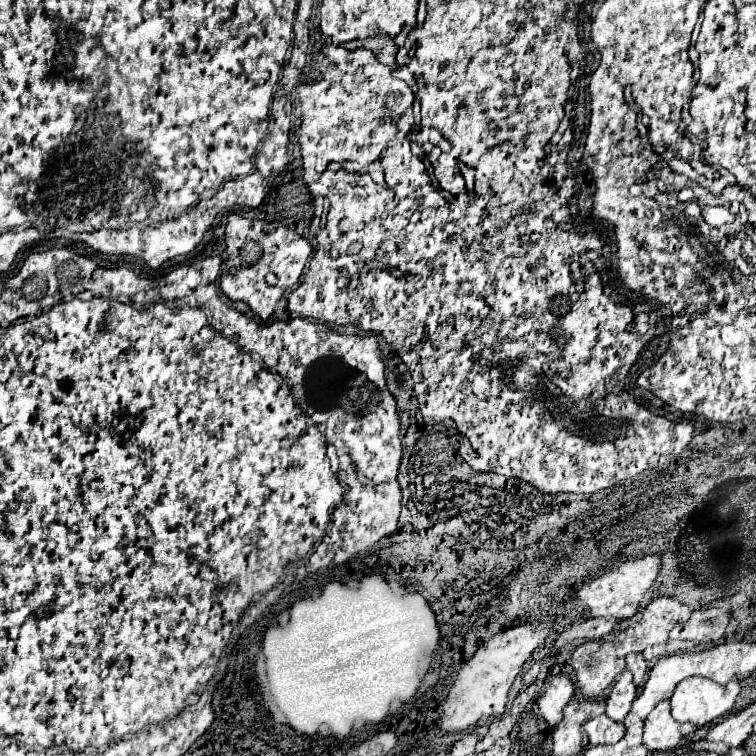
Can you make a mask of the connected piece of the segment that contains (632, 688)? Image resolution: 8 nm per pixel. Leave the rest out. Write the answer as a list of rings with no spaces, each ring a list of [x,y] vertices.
[[[625,671],[613,685],[611,695],[607,699],[607,715],[613,721],[623,721],[625,715],[631,711],[631,703],[637,697],[637,685],[633,683],[631,671]]]

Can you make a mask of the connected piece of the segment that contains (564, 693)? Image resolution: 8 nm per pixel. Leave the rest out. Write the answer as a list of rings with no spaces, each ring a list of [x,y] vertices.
[[[567,675],[553,677],[549,689],[539,699],[539,713],[549,725],[557,725],[561,721],[563,707],[573,699],[575,685]]]

